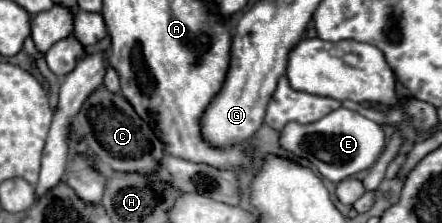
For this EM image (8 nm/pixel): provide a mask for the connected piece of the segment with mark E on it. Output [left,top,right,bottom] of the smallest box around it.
[280,107,384,183]

